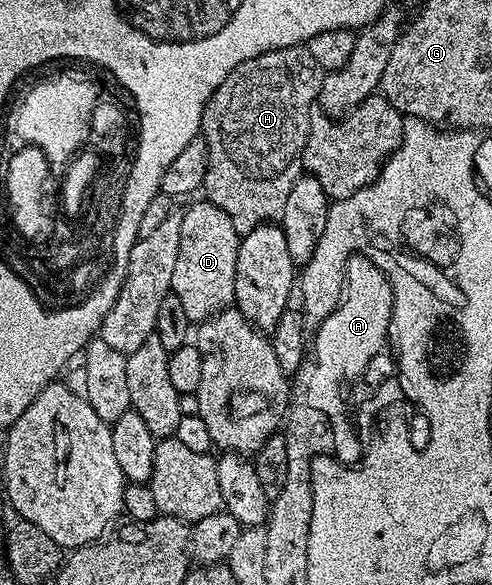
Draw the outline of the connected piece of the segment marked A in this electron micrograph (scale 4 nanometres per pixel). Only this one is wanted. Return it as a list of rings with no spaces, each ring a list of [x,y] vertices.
[[[354,254],[345,266],[343,294],[337,306],[320,321],[314,330],[316,363],[304,393],[307,407],[319,408],[325,415],[345,413],[344,381],[360,374],[372,357],[390,338],[392,321],[392,286],[388,277],[362,254]]]

